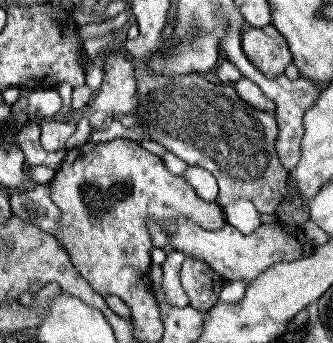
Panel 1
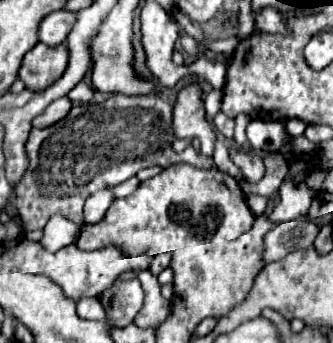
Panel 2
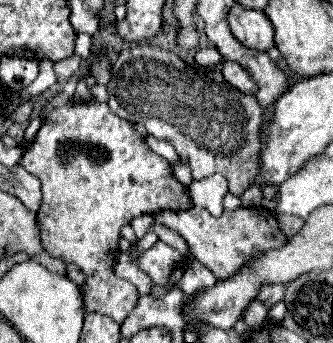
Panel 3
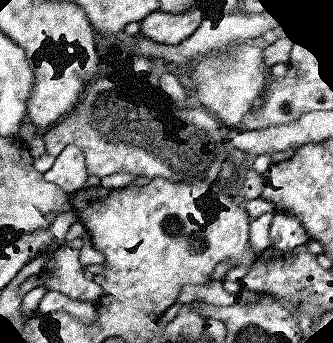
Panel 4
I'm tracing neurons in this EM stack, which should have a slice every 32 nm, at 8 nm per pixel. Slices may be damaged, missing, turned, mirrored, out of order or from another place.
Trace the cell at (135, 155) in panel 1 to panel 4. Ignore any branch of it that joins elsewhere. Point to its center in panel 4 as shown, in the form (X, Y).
(156, 240)

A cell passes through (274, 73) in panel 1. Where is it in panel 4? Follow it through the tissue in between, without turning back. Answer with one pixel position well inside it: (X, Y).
(172, 30)

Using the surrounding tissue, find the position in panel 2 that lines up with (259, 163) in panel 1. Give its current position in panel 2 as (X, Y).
(43, 181)

